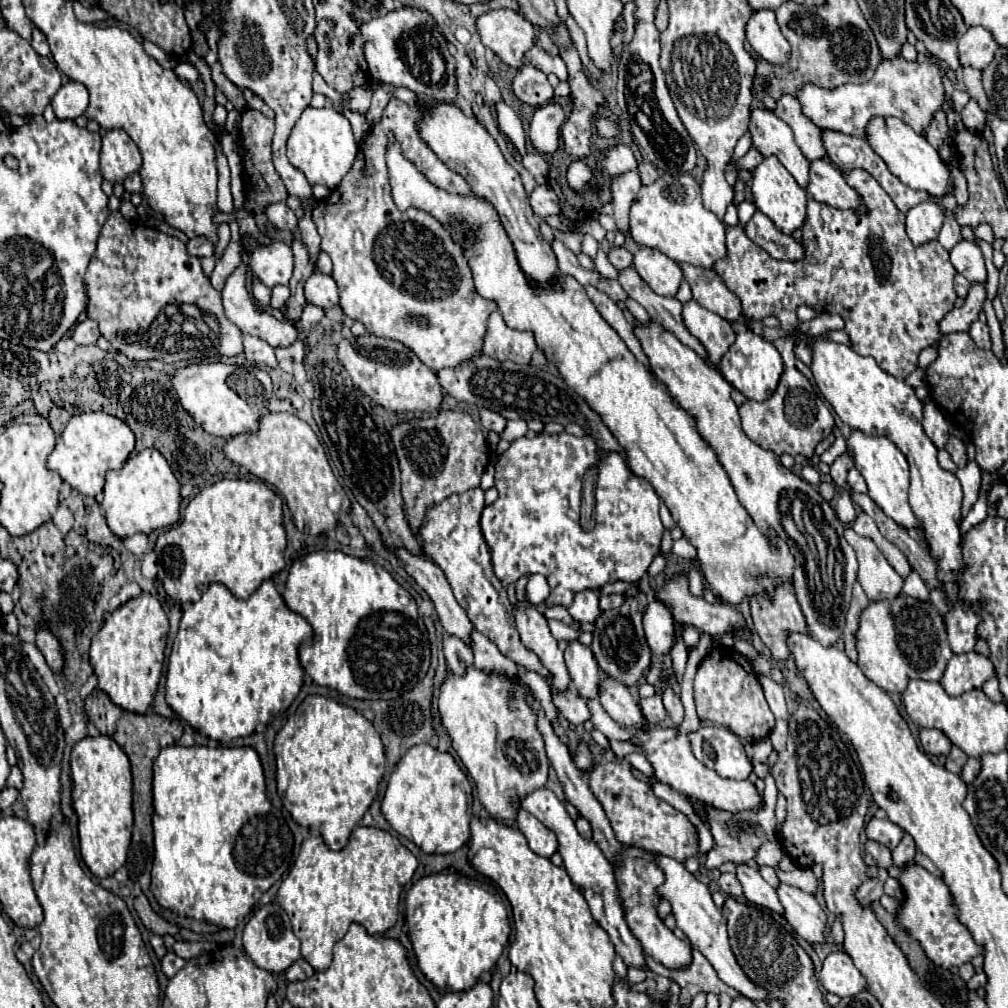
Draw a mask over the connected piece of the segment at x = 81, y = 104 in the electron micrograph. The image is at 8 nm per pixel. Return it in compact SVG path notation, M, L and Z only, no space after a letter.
M69 81L67 85L61 85L61 89L53 97L51 105L59 119L75 119L75 117L83 115L89 105L87 87L83 83Z

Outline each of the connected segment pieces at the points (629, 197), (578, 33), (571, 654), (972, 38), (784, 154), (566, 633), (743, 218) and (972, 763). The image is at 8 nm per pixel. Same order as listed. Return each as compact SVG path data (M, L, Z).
M627 171L613 179L611 191L613 191L613 207L615 207L615 223L619 231L629 229L629 207L641 189L641 181L637 171Z
M569 15L567 17L567 27L569 27L569 31L571 31L571 39L573 39L573 43L575 43L575 47L577 47L577 51L579 51L579 57L581 57L581 61L583 61L583 65L587 67L587 63L589 63L589 55L587 55L587 47L585 47L585 35L583 35L583 31L579 29L579 25L575 23L575 19Z
M571 641L571 645L565 649L565 663L577 693L585 699L599 697L601 671L597 661L593 659L591 649L581 645L579 641Z
M969 27L959 41L959 61L963 67L969 65L975 69L985 69L997 49L999 45L985 27Z
M753 109L751 111L751 123L749 133L753 147L763 157L779 157L779 161L785 165L785 169L795 177L795 181L805 189L809 183L809 161L801 153L801 149L795 143L791 127L781 121L773 111L769 109Z
M547 619L547 623L549 623L549 629L551 629L551 635L557 641L561 641L561 639L577 639L581 635L581 631L573 629L573 627L567 627L565 623L561 623L557 619Z
M745 199L745 203L739 203L739 221L745 225L751 217L753 217L753 213L755 213L755 203L753 201L749 201L749 199Z
M969 757L969 761L967 761L967 763L965 763L965 767L963 767L961 779L969 785L969 783L973 783L973 779L979 775L979 771L981 771L981 761L979 761L979 759Z

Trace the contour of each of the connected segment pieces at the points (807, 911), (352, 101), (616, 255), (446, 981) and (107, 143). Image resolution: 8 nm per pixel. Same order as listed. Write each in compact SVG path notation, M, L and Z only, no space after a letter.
M785 883L777 889L779 901L785 907L787 923L811 945L825 945L827 941L827 913L821 909L813 895L807 895Z
M359 85L359 87L355 87L355 89L353 89L351 93L347 93L347 95L349 95L347 105L349 105L353 111L367 113L367 109L369 109L369 105L371 105L371 95L373 95L373 91L371 91L369 85Z
M613 247L611 253L609 253L609 261L611 261L619 271L633 267L633 255L631 255L625 247Z
M437 873L421 877L405 895L407 927L419 969L437 989L471 989L481 973L495 967L509 941L509 915L501 895L479 883L461 873Z
M107 131L101 139L101 175L109 183L123 179L141 167L141 153L125 131Z

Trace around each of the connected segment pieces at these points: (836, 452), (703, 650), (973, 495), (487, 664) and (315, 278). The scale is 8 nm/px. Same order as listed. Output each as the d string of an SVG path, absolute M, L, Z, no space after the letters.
M837 437L835 443L821 455L821 461L825 461L825 463L831 465L841 453L845 453L845 449L847 449L847 447L845 447L845 437Z
M701 633L699 645L689 653L689 663L687 663L687 671L685 671L685 677L683 677L681 693L679 693L681 701L685 705L685 719L683 719L681 727L661 729L661 727L649 725L647 729L633 733L631 741L641 745L641 749L647 753L647 759L651 761L657 779L665 785L671 785L675 791L689 795L693 799L701 799L701 801L705 801L713 807L719 807L719 809L725 809L725 811L731 811L731 813L737 813L737 811L743 811L743 809L763 809L765 807L763 795L759 795L757 787L749 779L745 779L745 781L723 779L713 769L705 767L699 759L695 759L695 755L691 751L689 733L693 733L701 727L701 721L695 713L695 701L693 701L693 677L695 677L695 671L697 671L701 659L707 655L707 647L711 647L711 637L707 633Z
M969 461L967 467L957 469L955 473L961 481L963 487L963 505L961 505L961 519L969 513L973 503L979 497L979 487L981 487L981 469L975 461Z
M473 631L473 655L475 655L475 667L479 671L489 671L493 675L505 675L507 679L509 675L517 675L519 679L519 667L511 659L501 655L497 645L491 643L479 631Z
M313 273L305 281L305 299L307 303L313 303L321 309L331 309L339 303L339 289L333 277L323 273Z

